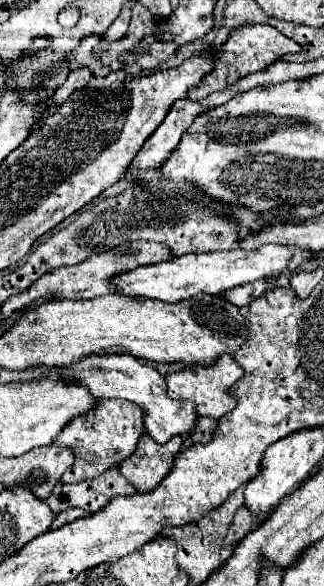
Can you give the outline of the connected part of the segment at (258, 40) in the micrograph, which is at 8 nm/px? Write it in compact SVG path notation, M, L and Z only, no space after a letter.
M252 24L252 26L242 26L238 30L234 30L230 34L230 38L224 42L222 46L222 54L220 58L216 58L216 64L214 64L214 70L210 74L204 76L204 80L190 90L188 98L190 100L202 100L206 98L208 94L212 92L218 92L218 90L224 90L226 86L234 84L236 80L252 74L252 72L258 72L270 64L274 64L276 60L280 60L284 54L290 54L290 52L300 52L300 44L294 42L292 38L286 38L284 34L280 34L274 26L268 26L268 24Z

